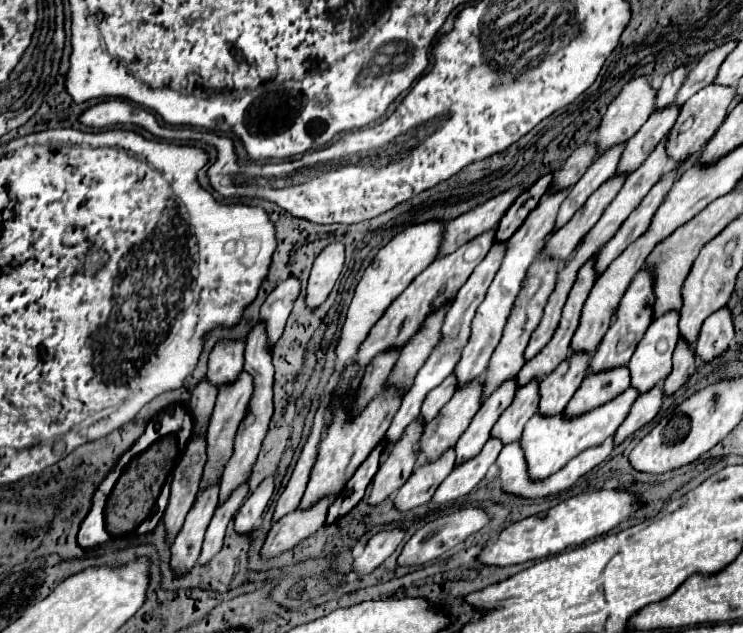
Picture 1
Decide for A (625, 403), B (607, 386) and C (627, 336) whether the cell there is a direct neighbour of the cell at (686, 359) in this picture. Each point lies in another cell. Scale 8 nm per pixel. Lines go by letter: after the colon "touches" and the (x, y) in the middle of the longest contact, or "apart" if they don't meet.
A: apart
B: apart
C: apart

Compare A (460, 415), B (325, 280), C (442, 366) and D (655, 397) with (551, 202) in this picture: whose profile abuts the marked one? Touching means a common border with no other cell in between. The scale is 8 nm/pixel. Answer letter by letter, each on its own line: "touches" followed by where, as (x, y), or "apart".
A: touches (470, 380)
B: apart
C: touches (478, 307)
D: apart

